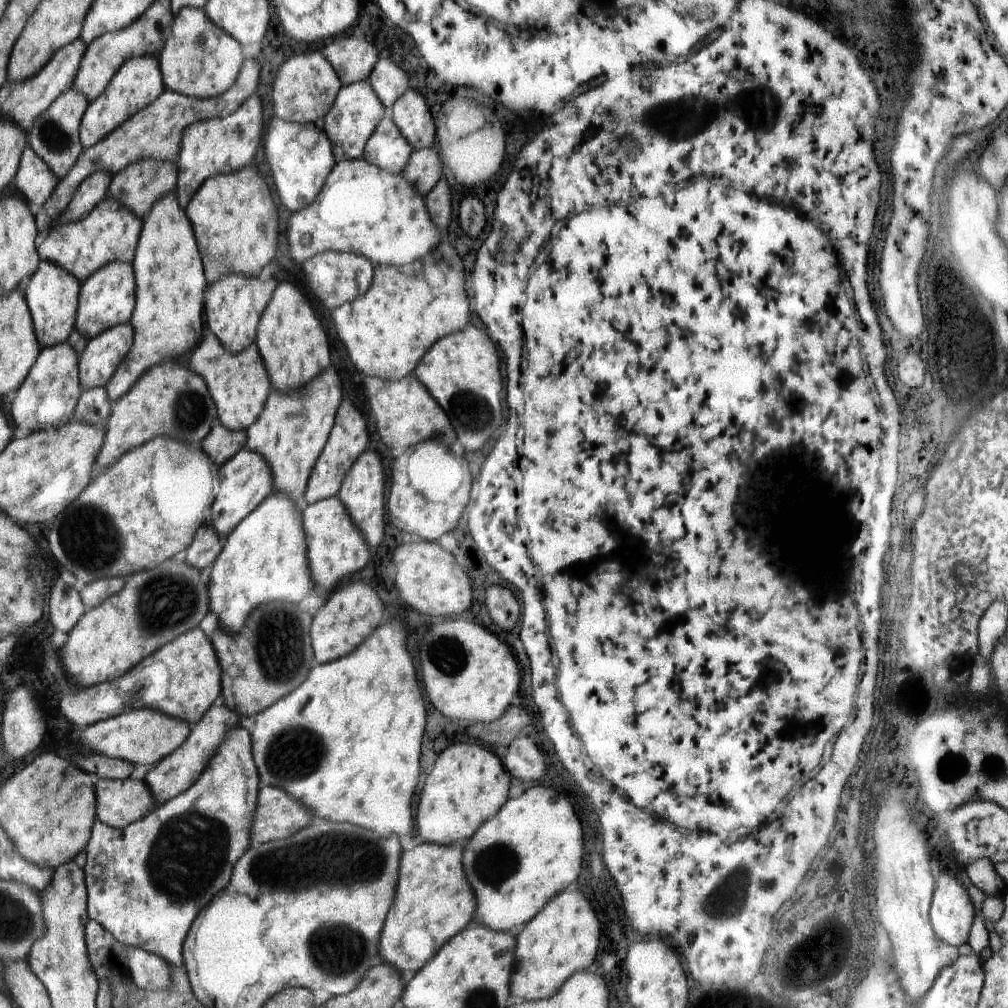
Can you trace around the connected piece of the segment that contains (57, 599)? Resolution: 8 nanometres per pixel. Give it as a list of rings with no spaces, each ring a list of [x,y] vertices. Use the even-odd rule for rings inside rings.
[[[61,579],[52,586],[51,601],[48,602],[51,622],[55,630],[69,634],[87,609],[80,600],[77,586],[68,586]]]

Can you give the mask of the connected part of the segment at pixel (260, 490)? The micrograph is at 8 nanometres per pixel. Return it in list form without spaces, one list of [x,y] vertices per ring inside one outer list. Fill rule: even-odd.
[[[244,448],[220,467],[220,492],[212,504],[212,516],[208,519],[212,522],[214,530],[220,534],[222,541],[260,505],[260,502],[274,492],[272,470],[266,458],[254,450]]]

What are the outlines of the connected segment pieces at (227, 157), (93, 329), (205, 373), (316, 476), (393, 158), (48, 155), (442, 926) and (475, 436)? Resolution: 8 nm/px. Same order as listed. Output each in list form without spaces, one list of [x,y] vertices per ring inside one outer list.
[[[254,94],[229,116],[210,118],[186,126],[182,134],[181,150],[176,157],[178,181],[176,195],[180,208],[186,209],[200,186],[216,174],[229,174],[244,166],[252,165],[264,131],[262,104]]]
[[[112,262],[96,270],[96,273],[83,283],[75,329],[90,340],[114,326],[129,323],[135,312],[137,290],[138,280],[135,278],[133,262]]]
[[[211,331],[204,332],[206,338],[190,356],[189,370],[206,380],[208,391],[215,403],[217,423],[228,430],[247,430],[262,414],[266,398],[273,388],[262,361],[258,346],[252,342],[240,353],[228,352],[222,342]]]
[[[350,397],[341,400],[340,407],[335,415],[335,422],[328,441],[320,454],[316,465],[310,472],[307,488],[304,494],[307,505],[338,495],[344,476],[354,464],[354,461],[369,448],[369,436],[366,422],[360,412],[350,404]]]
[[[384,109],[376,130],[366,141],[363,158],[378,168],[400,176],[412,151],[410,143],[394,124],[392,112]]]
[[[72,87],[51,106],[51,109],[44,110],[44,113],[36,118],[32,128],[28,130],[28,146],[60,179],[71,173],[83,153],[84,149],[79,140],[79,129],[89,102],[86,95]]]
[[[424,843],[401,854],[396,900],[380,934],[379,961],[394,966],[402,973],[404,985],[413,974],[424,968],[450,938],[456,937],[474,919],[476,900],[462,867],[463,848],[462,843],[449,846]]]
[[[472,322],[468,323],[460,332],[444,336],[416,366],[417,379],[424,388],[434,397],[434,400],[447,414],[455,433],[458,434],[456,447],[459,450],[472,450],[476,452],[486,444],[486,440],[496,432],[500,420],[502,420],[502,376],[500,376],[500,364],[498,364],[498,352],[494,342]]]

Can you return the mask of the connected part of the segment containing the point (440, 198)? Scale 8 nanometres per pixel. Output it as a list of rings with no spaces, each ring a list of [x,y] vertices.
[[[445,174],[425,196],[425,205],[432,222],[437,226],[440,233],[446,235],[452,218],[452,204]]]

